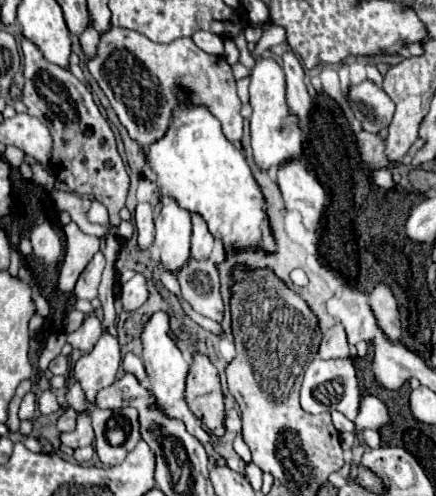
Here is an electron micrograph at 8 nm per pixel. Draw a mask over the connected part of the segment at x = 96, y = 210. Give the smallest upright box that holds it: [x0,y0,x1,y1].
[88,203,108,225]

